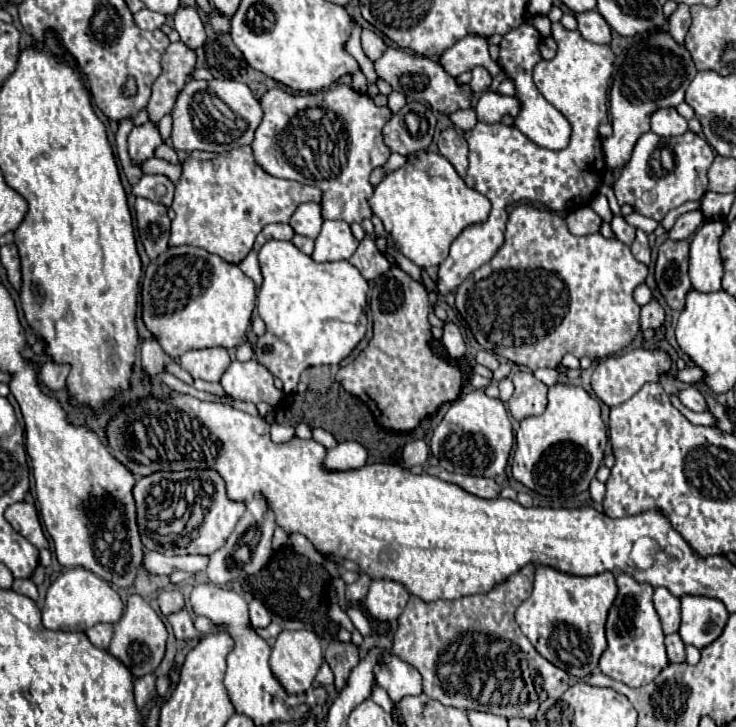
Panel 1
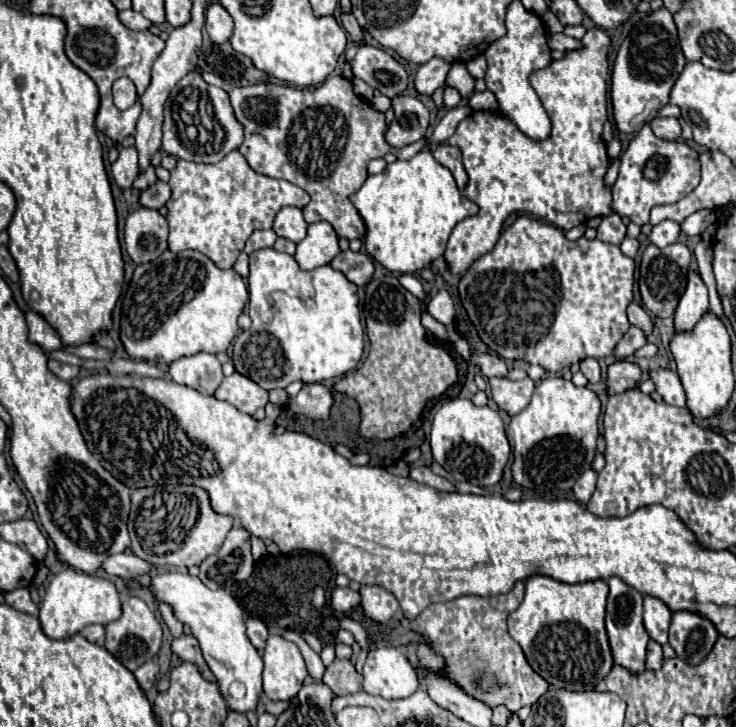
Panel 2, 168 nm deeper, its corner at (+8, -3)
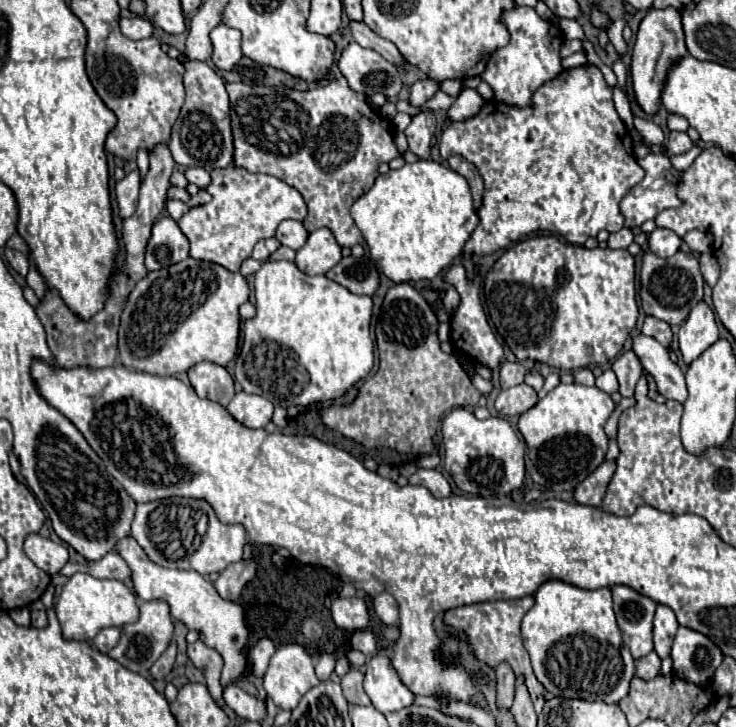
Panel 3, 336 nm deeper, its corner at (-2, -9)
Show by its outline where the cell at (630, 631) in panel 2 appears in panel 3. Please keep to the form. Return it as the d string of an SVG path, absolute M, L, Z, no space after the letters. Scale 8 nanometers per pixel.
M613 586L613 610L617 616L623 644L631 650L633 658L641 658L653 650L651 628L655 602L629 586Z

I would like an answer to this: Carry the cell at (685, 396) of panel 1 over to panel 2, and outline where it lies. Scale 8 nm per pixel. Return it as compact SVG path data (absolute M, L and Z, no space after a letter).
M653 370L651 380L657 386L657 392L663 396L663 400L671 406L685 408L685 390L681 388L681 380L677 372L673 370Z

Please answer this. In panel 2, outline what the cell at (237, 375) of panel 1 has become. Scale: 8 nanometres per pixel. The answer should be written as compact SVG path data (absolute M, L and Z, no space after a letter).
M235 372L221 382L221 386L215 390L215 398L225 400L253 416L257 408L263 408L269 402L269 392L247 376Z

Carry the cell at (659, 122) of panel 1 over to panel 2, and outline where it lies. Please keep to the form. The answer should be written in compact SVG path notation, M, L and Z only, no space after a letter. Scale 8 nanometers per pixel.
M657 116L649 124L651 124L653 134L657 138L663 138L663 140L677 140L677 138L681 138L681 126L679 126L677 118L661 118L661 116Z

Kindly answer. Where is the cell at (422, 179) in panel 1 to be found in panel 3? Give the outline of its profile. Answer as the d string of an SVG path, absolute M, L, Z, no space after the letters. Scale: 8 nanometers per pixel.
M417 160L413 164L405 164L399 170L381 174L375 184L353 202L351 216L365 238L371 260L375 260L383 274L393 282L417 282L435 278L461 254L465 242L479 224L467 180L435 160Z

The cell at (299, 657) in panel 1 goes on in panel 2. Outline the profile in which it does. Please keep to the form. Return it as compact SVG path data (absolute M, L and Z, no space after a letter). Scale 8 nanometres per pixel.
M269 636L263 662L263 692L271 700L293 700L307 678L307 668L297 644L281 636Z

